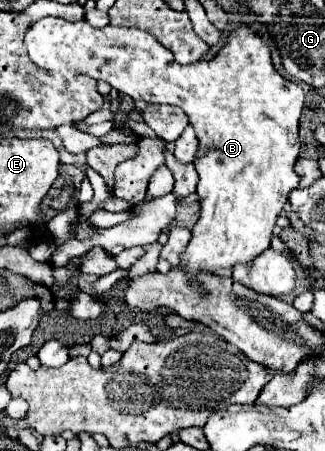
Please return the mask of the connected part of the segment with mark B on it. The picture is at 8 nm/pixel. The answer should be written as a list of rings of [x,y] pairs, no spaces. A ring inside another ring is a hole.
[[[43,17],[35,21],[25,33],[25,45],[37,67],[51,71],[71,69],[75,73],[107,81],[113,89],[129,95],[131,99],[177,105],[187,113],[199,139],[195,169],[199,173],[197,195],[201,211],[199,221],[191,231],[193,237],[183,251],[181,267],[187,271],[193,287],[199,287],[201,271],[217,273],[219,269],[249,265],[271,247],[277,215],[283,211],[289,191],[299,187],[299,175],[295,173],[295,161],[301,147],[297,125],[305,107],[305,91],[275,71],[269,47],[251,29],[235,29],[215,59],[197,61],[193,65],[179,65],[173,59],[173,53],[159,45],[159,41],[147,31],[113,25],[95,29],[87,21],[65,21],[59,17]]]

